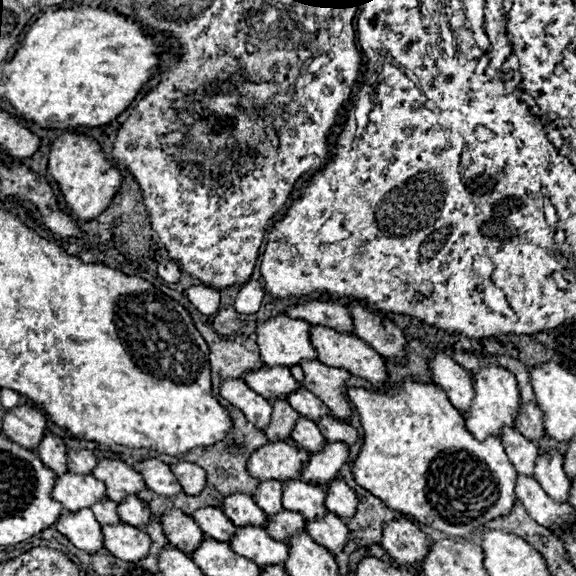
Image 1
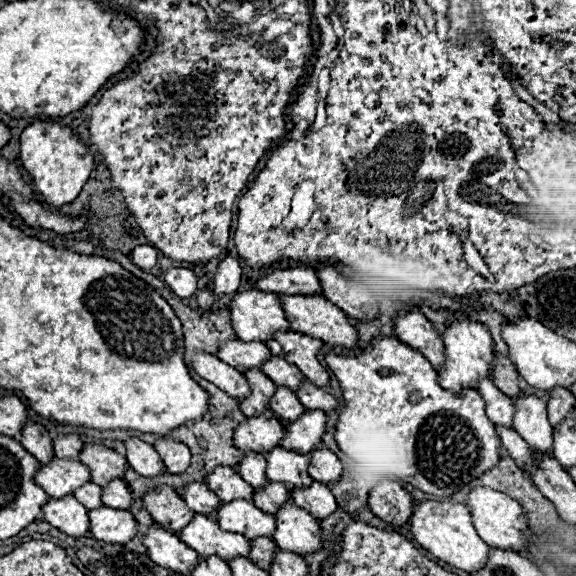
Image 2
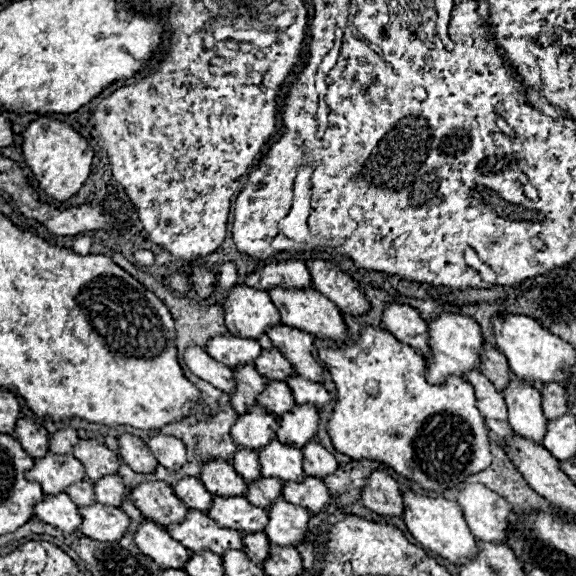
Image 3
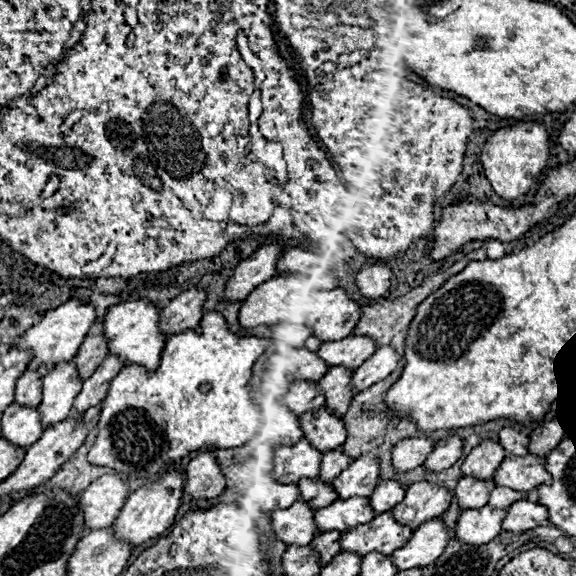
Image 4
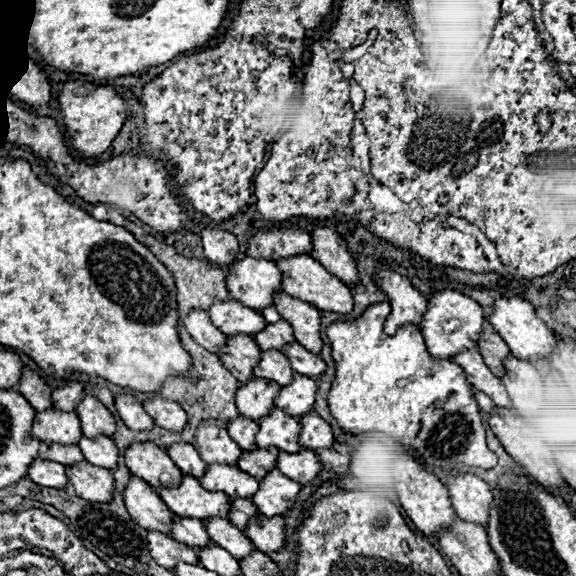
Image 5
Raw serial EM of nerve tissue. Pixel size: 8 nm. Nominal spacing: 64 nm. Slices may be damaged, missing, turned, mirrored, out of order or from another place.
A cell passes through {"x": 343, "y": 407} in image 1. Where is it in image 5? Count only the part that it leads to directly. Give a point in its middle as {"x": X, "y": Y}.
{"x": 306, "y": 321}

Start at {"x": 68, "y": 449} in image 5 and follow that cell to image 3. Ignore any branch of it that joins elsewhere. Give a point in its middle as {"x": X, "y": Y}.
{"x": 81, "y": 493}

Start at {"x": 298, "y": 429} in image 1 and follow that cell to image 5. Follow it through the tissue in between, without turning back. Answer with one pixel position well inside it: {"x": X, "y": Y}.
{"x": 274, "y": 365}

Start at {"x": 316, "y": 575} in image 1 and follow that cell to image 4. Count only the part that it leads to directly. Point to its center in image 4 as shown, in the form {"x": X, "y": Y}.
{"x": 295, "y": 526}

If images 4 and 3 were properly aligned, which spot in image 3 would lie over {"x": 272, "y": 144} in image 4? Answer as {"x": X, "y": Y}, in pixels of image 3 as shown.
{"x": 305, "y": 150}

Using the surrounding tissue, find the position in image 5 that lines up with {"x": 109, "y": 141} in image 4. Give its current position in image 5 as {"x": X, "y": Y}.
{"x": 499, "y": 143}

